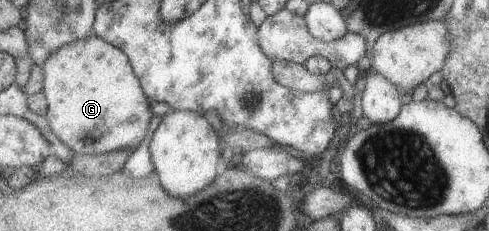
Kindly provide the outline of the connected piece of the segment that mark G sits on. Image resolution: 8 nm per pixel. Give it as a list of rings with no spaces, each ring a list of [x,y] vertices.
[[[90,34],[48,52],[40,67],[47,124],[74,154],[137,148],[152,112],[129,59],[117,47]]]

